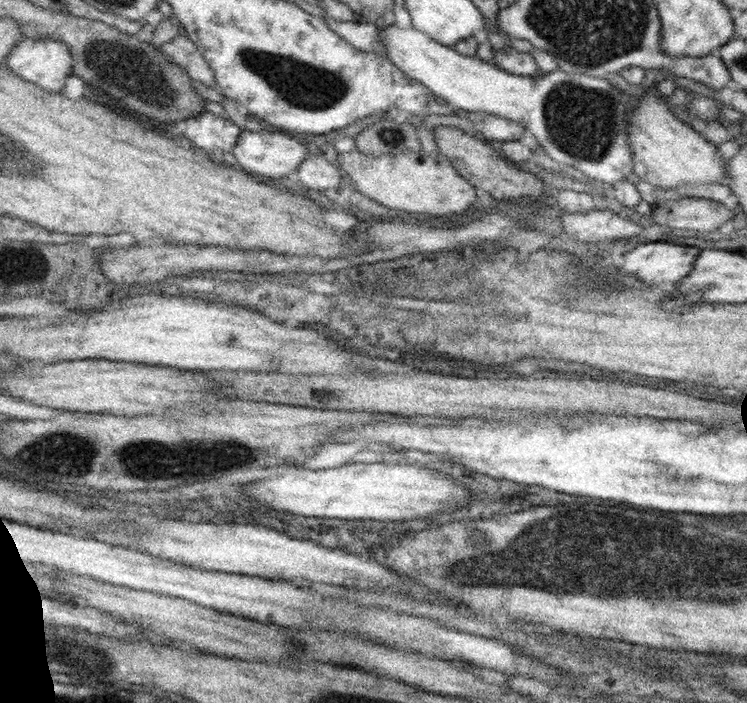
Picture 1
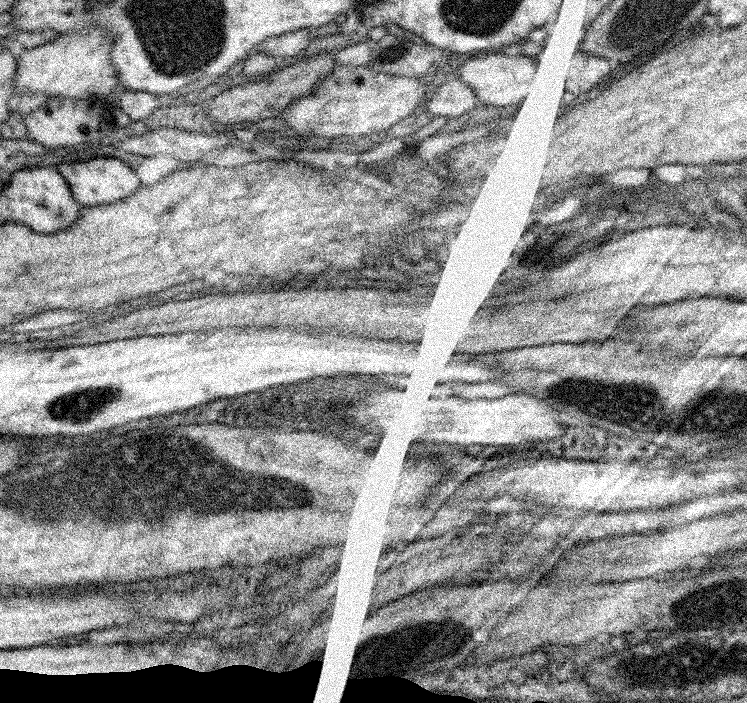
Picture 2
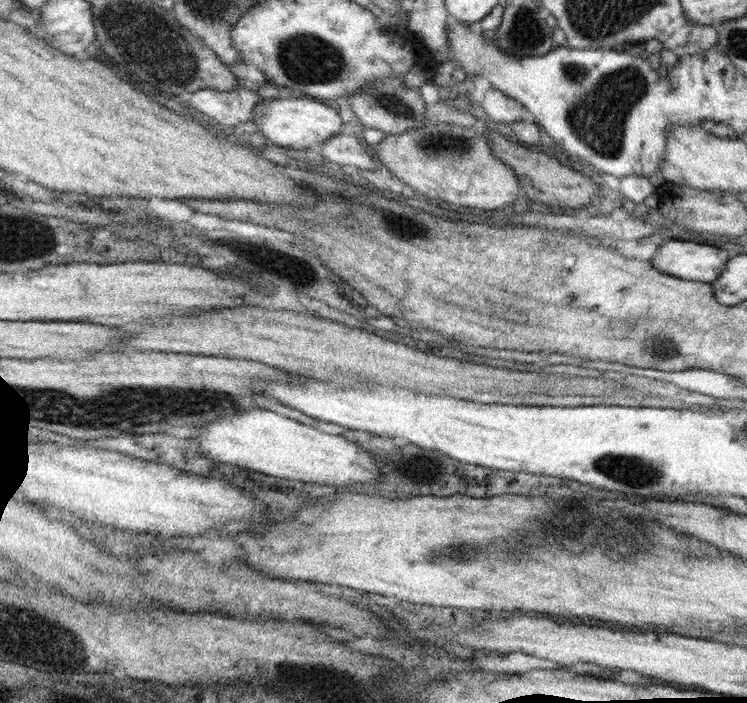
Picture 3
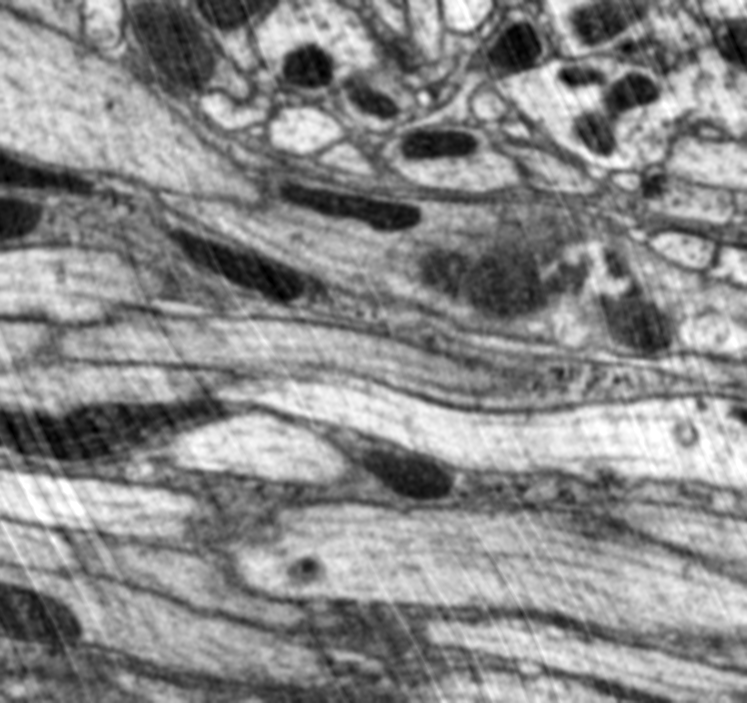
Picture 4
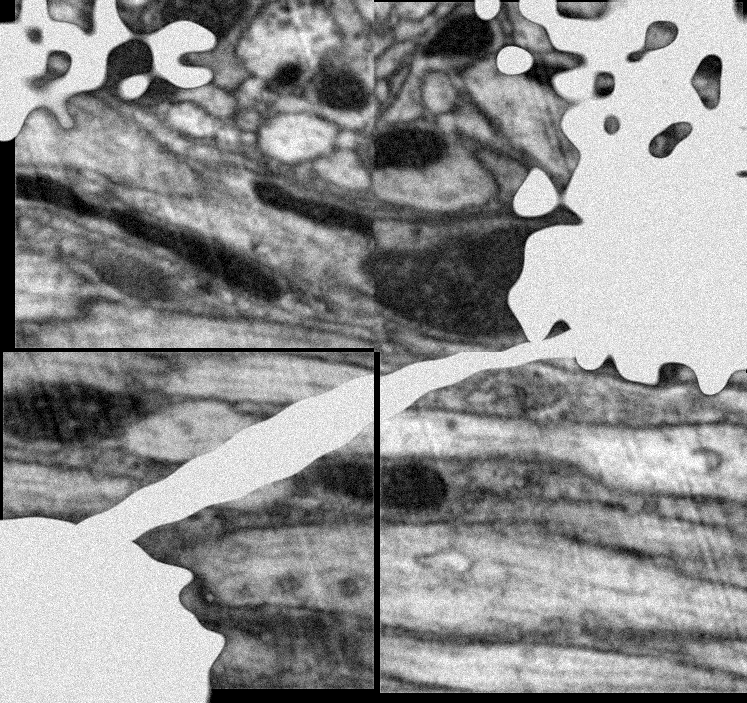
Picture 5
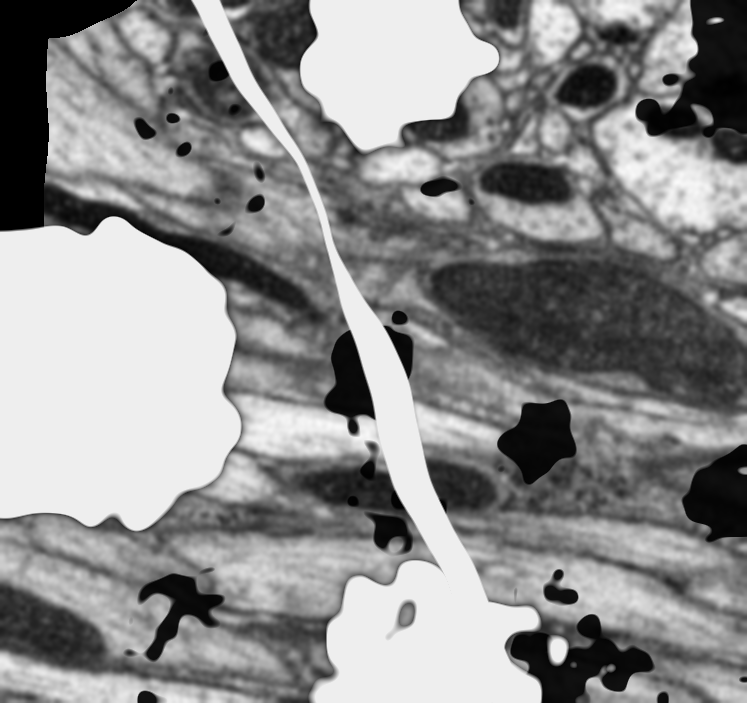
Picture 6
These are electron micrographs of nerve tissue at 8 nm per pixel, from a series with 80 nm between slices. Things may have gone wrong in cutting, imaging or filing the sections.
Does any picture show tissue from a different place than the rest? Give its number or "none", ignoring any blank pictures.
none

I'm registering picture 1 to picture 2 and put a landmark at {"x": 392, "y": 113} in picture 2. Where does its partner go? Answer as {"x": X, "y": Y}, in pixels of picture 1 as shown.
{"x": 382, "y": 192}

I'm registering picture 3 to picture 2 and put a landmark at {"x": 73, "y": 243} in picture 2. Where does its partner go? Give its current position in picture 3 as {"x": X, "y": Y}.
{"x": 706, "y": 315}

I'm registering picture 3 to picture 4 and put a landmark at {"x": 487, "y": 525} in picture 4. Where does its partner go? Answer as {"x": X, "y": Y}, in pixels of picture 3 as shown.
{"x": 483, "y": 515}

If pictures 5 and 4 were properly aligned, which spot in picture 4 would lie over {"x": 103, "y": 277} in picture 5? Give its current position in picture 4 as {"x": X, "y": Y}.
{"x": 105, "y": 276}

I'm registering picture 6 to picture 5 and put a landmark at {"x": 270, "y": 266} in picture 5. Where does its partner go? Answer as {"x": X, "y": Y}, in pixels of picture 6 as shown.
{"x": 329, "y": 293}

